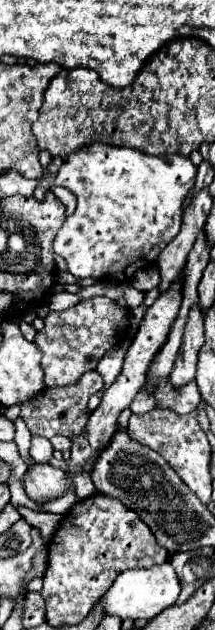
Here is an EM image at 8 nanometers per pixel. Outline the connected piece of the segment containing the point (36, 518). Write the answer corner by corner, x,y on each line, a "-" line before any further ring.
18,508
18,512
24,516
24,520
26,520
30,526
34,526
34,528
40,530
40,534
42,534
42,538
44,538
46,542
52,540
52,534
58,530
58,524
60,524
60,518
62,518
62,514
32,512
32,510
28,510
28,508

